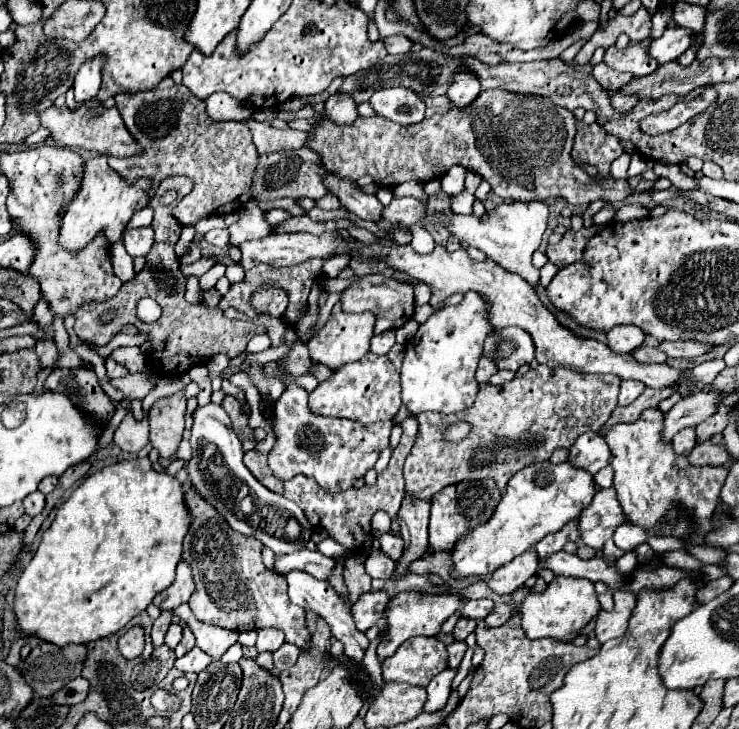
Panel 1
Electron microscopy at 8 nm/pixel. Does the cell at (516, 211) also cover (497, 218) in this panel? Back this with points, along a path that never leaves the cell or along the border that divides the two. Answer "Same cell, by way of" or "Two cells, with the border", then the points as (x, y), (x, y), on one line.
Same cell, by way of (507, 221)

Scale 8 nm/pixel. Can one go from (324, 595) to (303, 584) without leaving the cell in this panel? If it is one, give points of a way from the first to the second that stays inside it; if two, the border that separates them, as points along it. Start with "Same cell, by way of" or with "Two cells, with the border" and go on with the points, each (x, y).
Same cell, by way of (314, 587)

